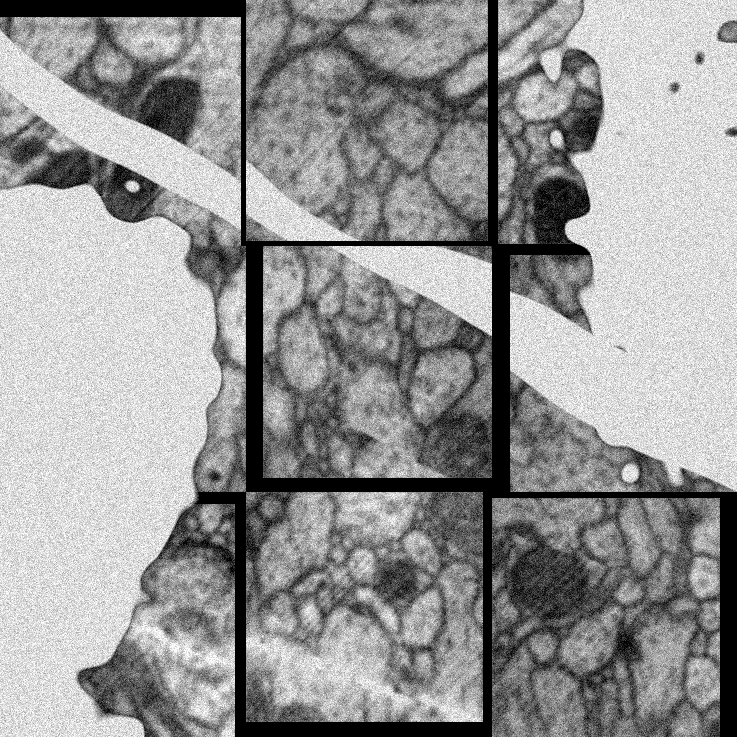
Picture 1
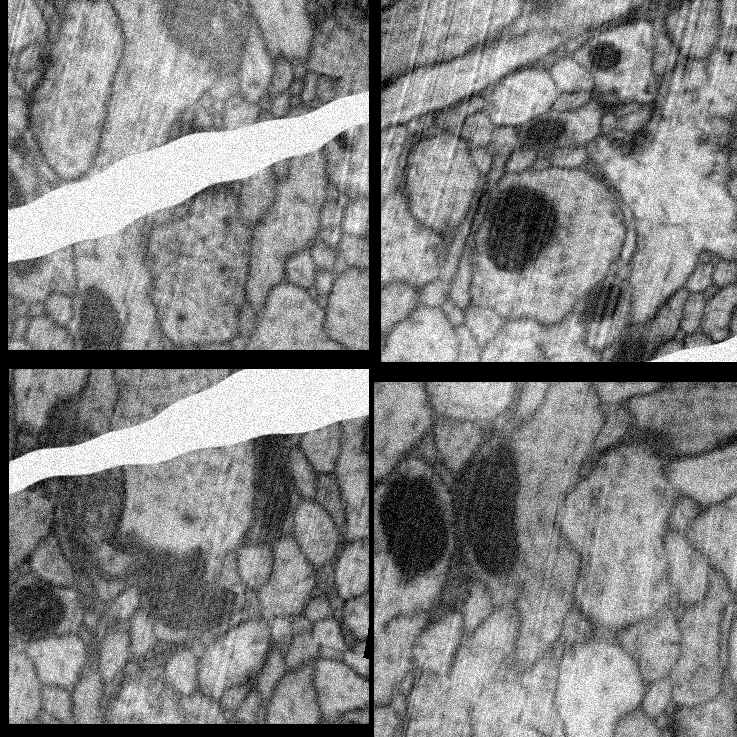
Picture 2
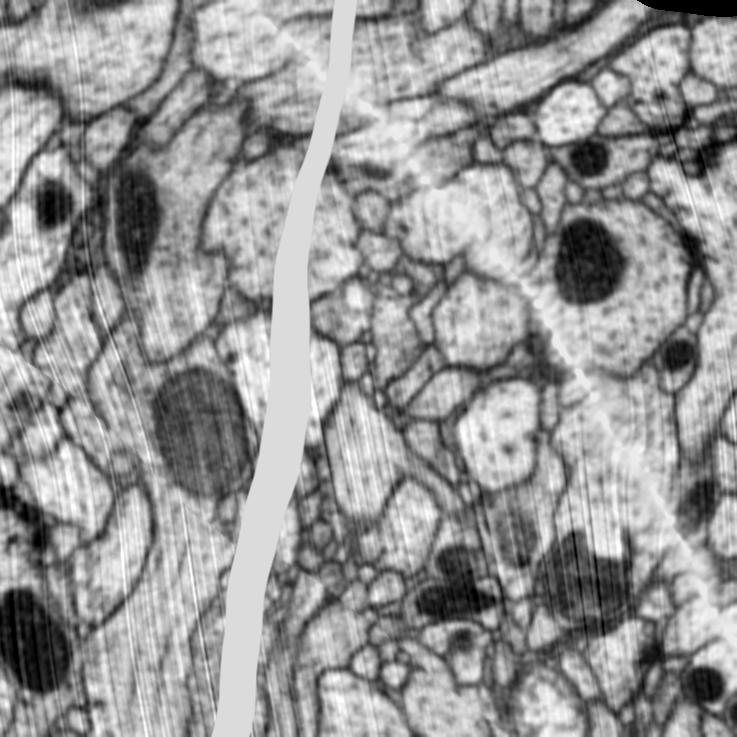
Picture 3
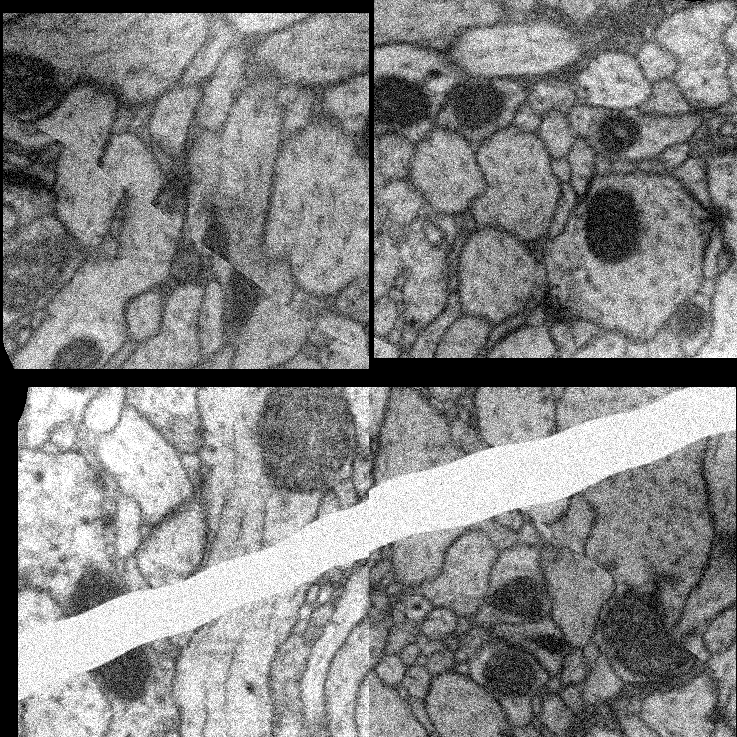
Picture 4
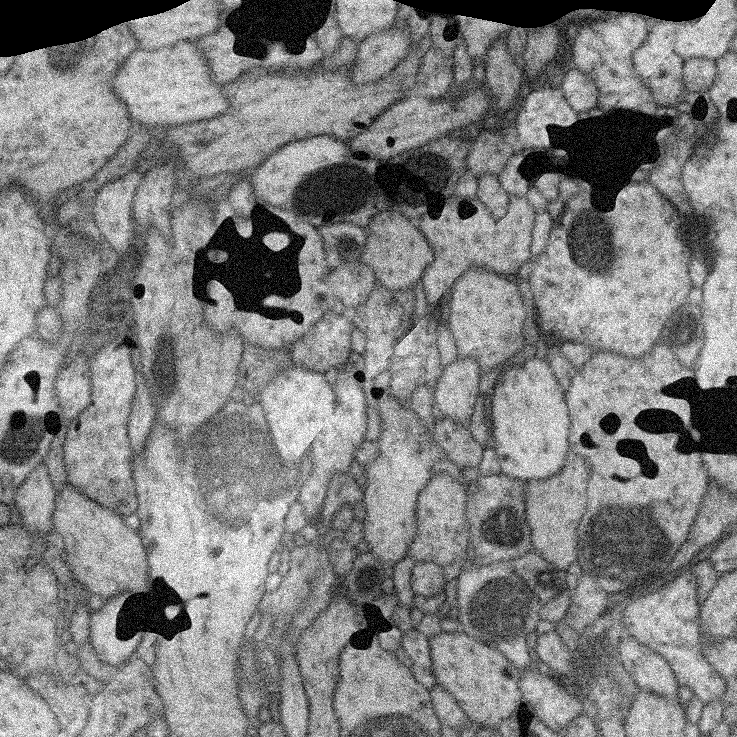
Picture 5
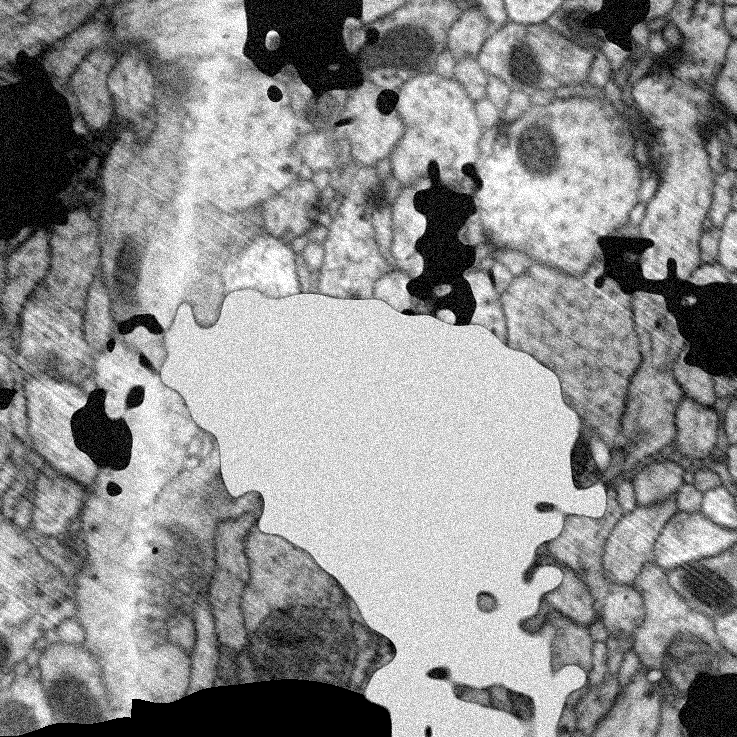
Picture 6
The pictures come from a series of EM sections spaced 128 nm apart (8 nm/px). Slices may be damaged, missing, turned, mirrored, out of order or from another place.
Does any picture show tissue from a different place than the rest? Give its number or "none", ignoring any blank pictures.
none

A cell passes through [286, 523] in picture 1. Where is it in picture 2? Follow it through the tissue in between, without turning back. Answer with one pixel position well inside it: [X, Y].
[297, 210]

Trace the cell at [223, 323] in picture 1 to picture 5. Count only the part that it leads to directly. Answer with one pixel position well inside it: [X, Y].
[300, 409]

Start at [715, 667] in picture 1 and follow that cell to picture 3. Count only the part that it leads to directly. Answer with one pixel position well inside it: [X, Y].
[713, 673]

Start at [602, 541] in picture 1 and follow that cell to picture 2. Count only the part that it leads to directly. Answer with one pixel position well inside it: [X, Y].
[255, 561]

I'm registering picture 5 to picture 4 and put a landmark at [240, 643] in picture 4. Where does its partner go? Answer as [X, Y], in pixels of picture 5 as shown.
[209, 617]

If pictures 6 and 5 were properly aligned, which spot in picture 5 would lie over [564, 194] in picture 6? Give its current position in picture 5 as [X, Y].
[621, 285]

